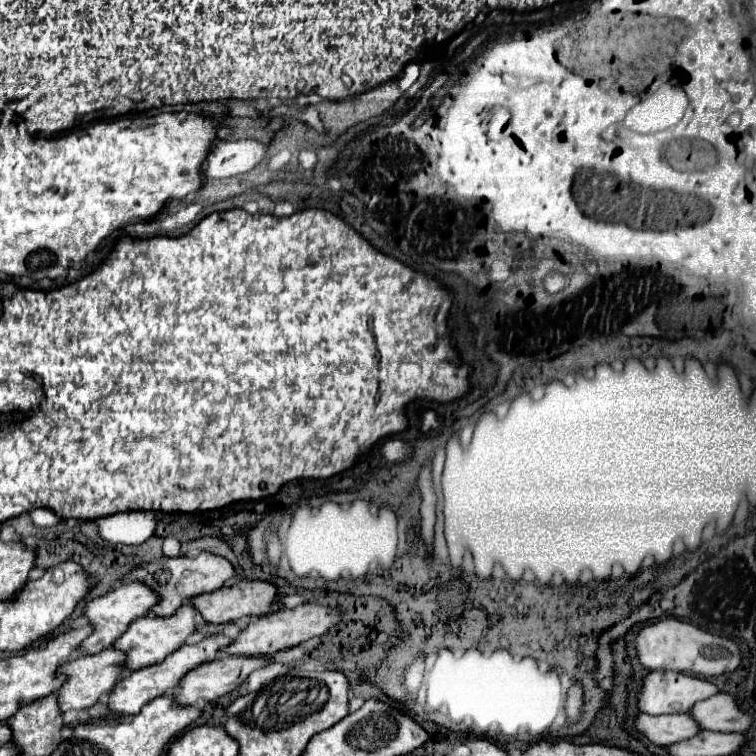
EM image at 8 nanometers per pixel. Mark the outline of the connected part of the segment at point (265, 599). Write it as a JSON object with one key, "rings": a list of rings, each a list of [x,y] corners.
{"rings":[[[238,581],[232,587],[222,587],[212,593],[202,593],[202,595],[196,595],[194,599],[190,599],[194,609],[198,609],[200,615],[204,617],[204,621],[216,623],[216,625],[230,623],[230,621],[236,621],[246,615],[260,617],[264,613],[270,613],[270,605],[274,601],[276,601],[276,587],[266,581]]]}

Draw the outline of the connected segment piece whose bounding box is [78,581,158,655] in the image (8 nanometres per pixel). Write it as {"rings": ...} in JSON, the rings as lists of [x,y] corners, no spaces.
{"rings":[[[140,581],[124,583],[124,585],[116,587],[116,589],[110,589],[106,595],[88,601],[86,607],[84,607],[84,617],[94,627],[94,631],[80,643],[78,653],[80,655],[96,655],[96,653],[108,649],[114,643],[114,639],[118,639],[122,635],[122,631],[126,631],[126,627],[134,619],[144,617],[154,603],[158,603],[158,597]]]}

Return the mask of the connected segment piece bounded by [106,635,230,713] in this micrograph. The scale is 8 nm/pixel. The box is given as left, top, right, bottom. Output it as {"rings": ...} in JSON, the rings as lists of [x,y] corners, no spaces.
{"rings":[[[210,635],[210,637],[204,637],[200,643],[196,645],[184,645],[180,649],[176,649],[174,653],[170,653],[166,659],[162,659],[160,663],[154,663],[154,665],[148,665],[148,667],[142,667],[138,671],[132,671],[132,673],[126,673],[118,683],[116,687],[110,691],[108,695],[108,709],[112,713],[138,713],[148,701],[164,695],[166,691],[174,689],[174,683],[178,683],[178,679],[182,679],[182,675],[186,675],[184,671],[190,671],[190,667],[196,667],[198,663],[206,661],[206,659],[214,659],[214,655],[218,653],[218,647],[224,647],[226,643],[230,643],[228,637],[222,637],[222,635]]]}

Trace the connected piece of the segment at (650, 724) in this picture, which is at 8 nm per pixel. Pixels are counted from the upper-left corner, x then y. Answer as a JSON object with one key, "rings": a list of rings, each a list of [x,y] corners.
{"rings":[[[638,713],[634,719],[634,727],[654,745],[668,745],[678,743],[682,739],[694,737],[698,727],[694,727],[694,719],[690,715],[646,715]]]}

